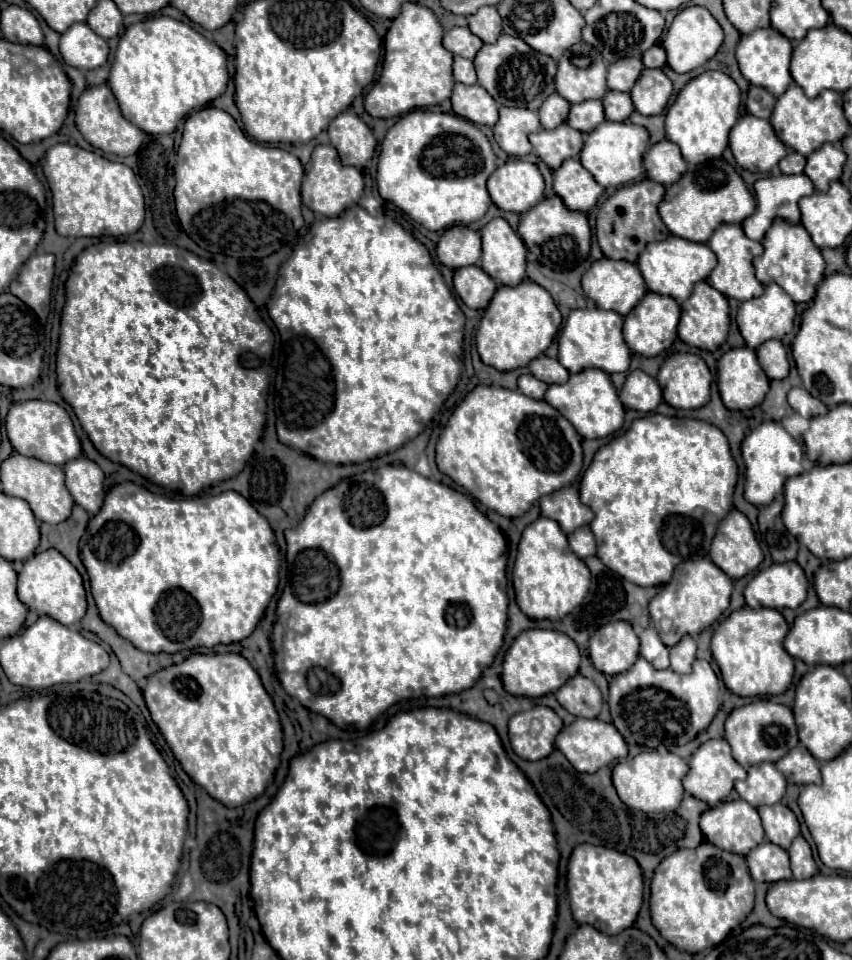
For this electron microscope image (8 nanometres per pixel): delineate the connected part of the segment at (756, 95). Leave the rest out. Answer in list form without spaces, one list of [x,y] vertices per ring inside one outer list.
[[[750,87],[748,97],[746,97],[746,111],[754,117],[770,119],[772,109],[774,109],[776,97],[770,95],[764,87]]]

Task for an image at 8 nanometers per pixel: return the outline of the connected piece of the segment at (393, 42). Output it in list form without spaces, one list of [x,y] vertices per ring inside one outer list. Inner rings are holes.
[[[418,3],[402,5],[402,13],[392,21],[384,37],[384,61],[380,79],[364,99],[364,109],[368,115],[392,119],[418,107],[434,107],[450,97],[454,87],[452,53],[442,47],[442,35],[444,29],[430,9]]]

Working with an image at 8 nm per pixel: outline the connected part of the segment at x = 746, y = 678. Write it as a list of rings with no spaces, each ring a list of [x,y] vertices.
[[[742,607],[718,625],[712,637],[712,657],[720,667],[722,681],[734,695],[762,697],[782,695],[794,677],[794,659],[782,647],[788,623],[776,609]]]

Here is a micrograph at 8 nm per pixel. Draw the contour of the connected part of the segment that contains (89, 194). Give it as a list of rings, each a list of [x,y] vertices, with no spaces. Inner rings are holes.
[[[58,143],[46,151],[42,163],[52,191],[56,231],[64,237],[120,237],[136,233],[144,221],[144,197],[132,169],[108,161],[92,151]]]

